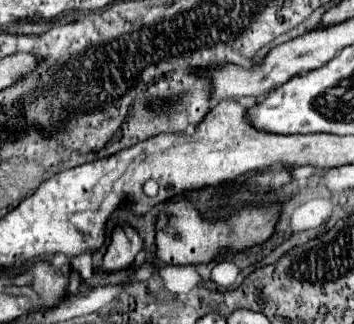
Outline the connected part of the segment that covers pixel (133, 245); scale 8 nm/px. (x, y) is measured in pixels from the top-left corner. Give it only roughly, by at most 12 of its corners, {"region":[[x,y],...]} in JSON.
{"region":[[130,226],[116,228],[104,254],[102,272],[128,270],[142,250]]}

